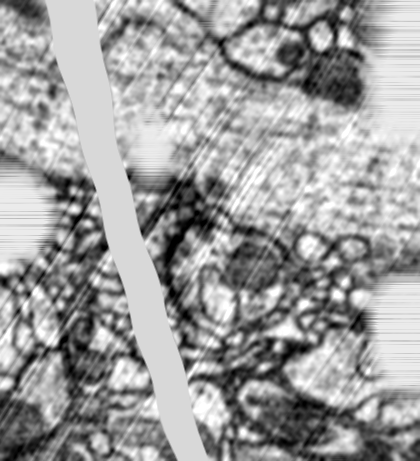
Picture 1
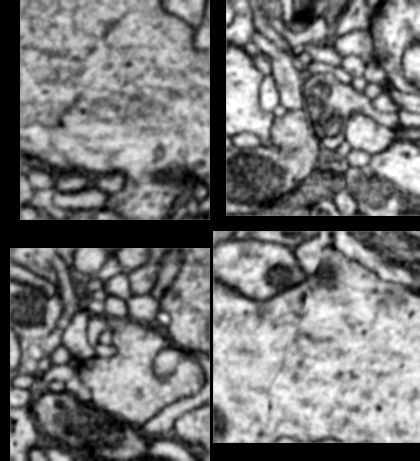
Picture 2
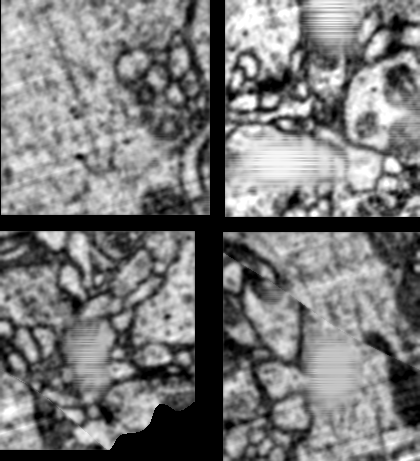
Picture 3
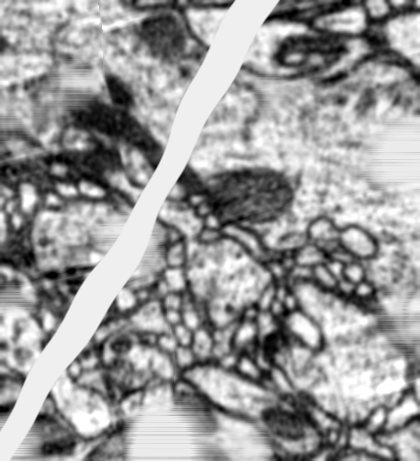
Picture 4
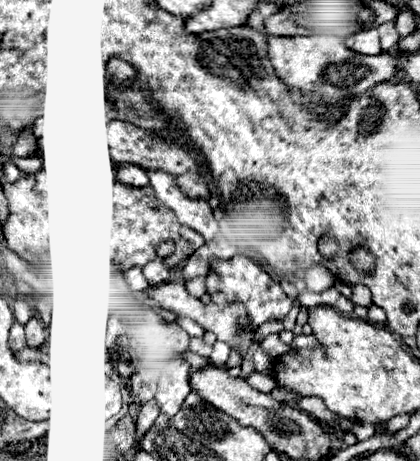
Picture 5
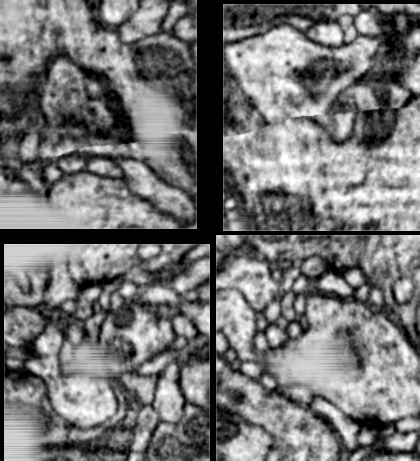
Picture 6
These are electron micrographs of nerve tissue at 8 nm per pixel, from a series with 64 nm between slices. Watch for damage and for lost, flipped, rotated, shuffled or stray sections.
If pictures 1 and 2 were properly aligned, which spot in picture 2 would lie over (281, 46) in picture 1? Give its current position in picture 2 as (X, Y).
(260, 268)

